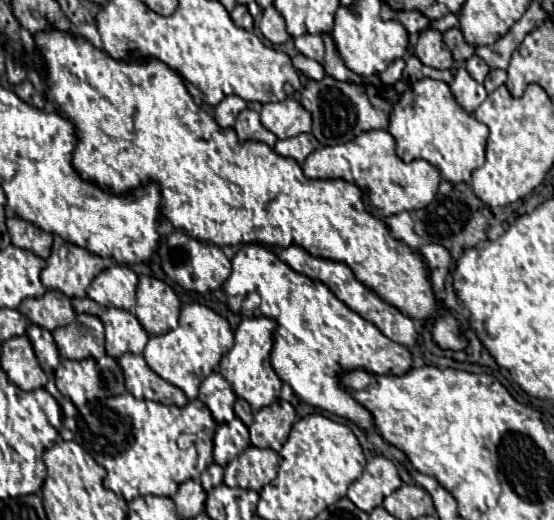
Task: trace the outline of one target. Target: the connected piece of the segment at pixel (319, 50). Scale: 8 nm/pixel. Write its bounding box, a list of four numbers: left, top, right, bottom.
[294,35,324,63]

